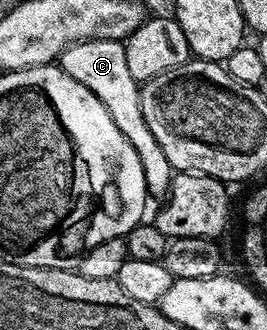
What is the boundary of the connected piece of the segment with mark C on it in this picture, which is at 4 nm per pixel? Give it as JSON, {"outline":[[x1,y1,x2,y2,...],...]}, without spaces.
{"outline":[[84,40,80,44,72,44,58,57,58,67,70,78,82,82,102,106,110,114,114,126,134,146,134,154,138,154,138,162,142,162,144,171,144,186,148,190,149,197,163,198,168,194,168,187,172,185,174,169,172,164,162,154,162,146,150,134,150,126,146,126,146,118,142,118,140,106,140,84,130,74,128,63,126,63,126,50,123,43,118,40]]}

